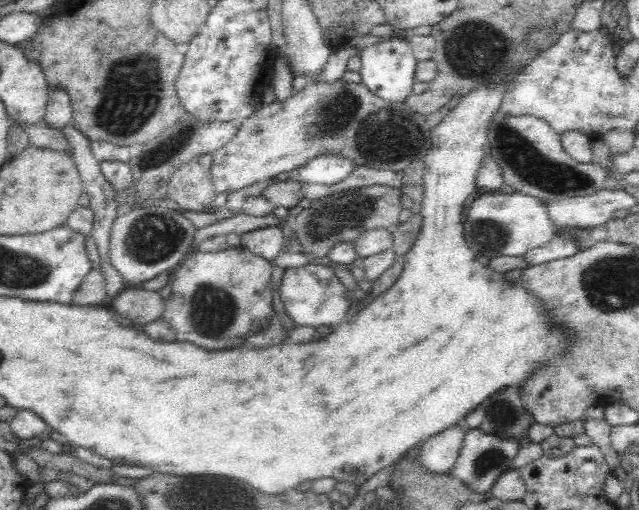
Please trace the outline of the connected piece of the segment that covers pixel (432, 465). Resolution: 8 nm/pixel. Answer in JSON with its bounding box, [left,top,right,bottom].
[417,423,467,474]

